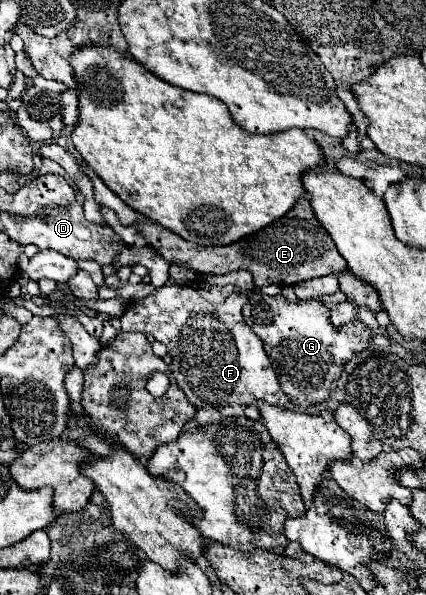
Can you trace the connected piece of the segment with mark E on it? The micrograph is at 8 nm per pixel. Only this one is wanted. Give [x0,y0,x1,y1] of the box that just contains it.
[135,196,347,286]

